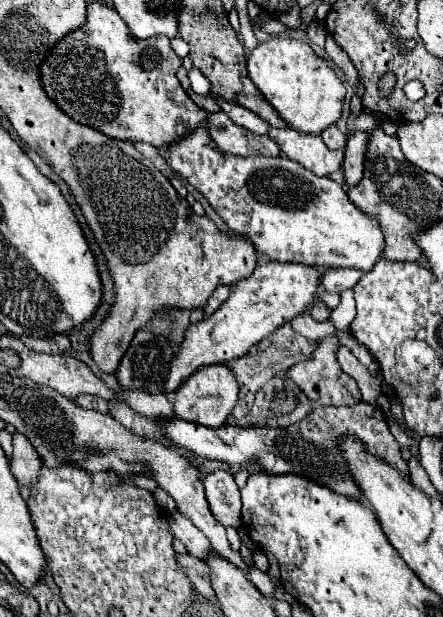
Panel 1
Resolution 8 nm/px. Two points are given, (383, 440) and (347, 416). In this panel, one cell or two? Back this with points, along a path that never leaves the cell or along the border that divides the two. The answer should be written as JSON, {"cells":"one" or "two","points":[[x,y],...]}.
{"cells":"one","points":[[375,440]]}

